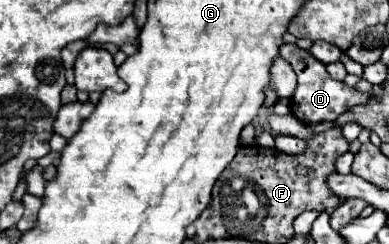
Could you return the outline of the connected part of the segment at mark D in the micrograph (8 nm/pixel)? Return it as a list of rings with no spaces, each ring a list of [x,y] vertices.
[[[282,44],[280,56],[286,58],[292,64],[294,72],[298,74],[298,88],[292,96],[290,108],[292,108],[292,114],[300,122],[334,122],[340,114],[348,112],[356,104],[362,104],[370,98],[366,94],[360,94],[354,88],[348,88],[344,82],[332,80],[326,74],[326,66],[322,62],[318,62],[316,58],[312,58],[312,54],[308,50],[300,50],[296,44]]]

